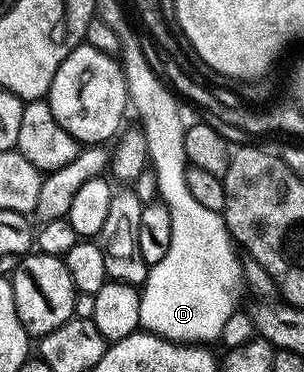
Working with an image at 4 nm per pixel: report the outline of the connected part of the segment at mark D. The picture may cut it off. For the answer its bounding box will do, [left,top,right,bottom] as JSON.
[123,43,247,342]

